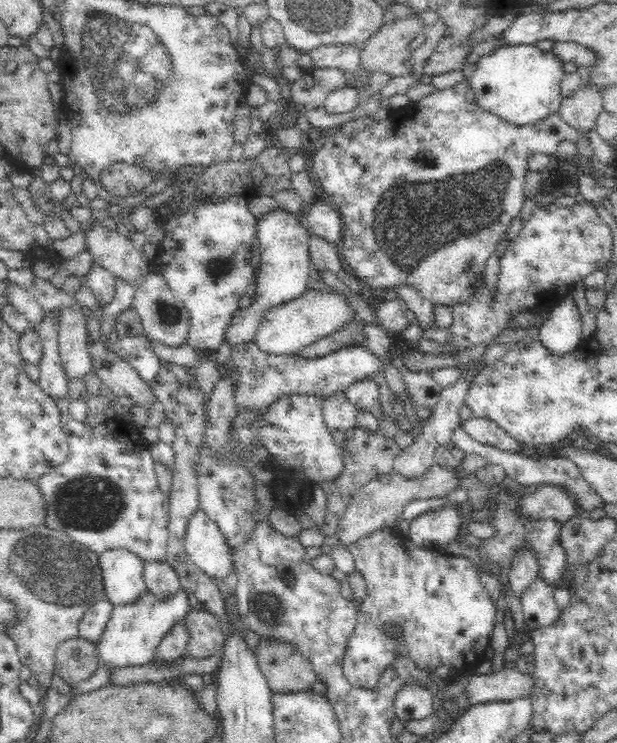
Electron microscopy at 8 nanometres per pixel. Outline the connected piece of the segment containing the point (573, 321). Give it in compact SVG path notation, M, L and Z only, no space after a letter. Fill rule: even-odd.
M573 289L560 295L560 300L550 308L546 320L540 326L538 336L547 349L556 354L576 350L582 341L582 316L574 300Z

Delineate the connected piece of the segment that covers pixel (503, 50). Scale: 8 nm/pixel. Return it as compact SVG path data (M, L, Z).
M506 45L483 55L469 76L468 88L482 109L516 126L534 124L559 110L560 87L565 71L556 56L534 45Z

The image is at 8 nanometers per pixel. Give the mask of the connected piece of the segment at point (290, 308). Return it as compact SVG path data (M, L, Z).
M328 286L320 290L314 290L314 288L306 290L293 299L281 306L276 306L264 316L254 338L263 351L270 354L294 354L303 346L308 346L324 336L330 336L357 319L356 310L352 310L350 298L346 298L346 294L336 292Z

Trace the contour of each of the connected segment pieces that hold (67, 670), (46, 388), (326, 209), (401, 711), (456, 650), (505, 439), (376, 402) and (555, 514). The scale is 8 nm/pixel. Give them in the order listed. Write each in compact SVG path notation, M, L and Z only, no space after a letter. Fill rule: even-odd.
M79 636L61 642L55 652L55 674L69 685L96 678L100 663L96 643Z
M52 312L45 314L45 320L36 326L40 339L44 343L44 356L37 365L40 372L37 384L48 397L54 400L68 400L70 398L68 377L59 355L56 326L58 325L54 321Z
M315 198L306 218L308 234L316 235L330 243L343 240L343 220L337 207L329 199Z
M408 683L398 692L394 708L401 721L421 720L432 714L434 699L430 690Z
M390 527L369 532L346 547L355 558L355 568L362 572L367 590L343 656L343 673L352 686L374 688L382 674L394 664L396 656L408 656L418 668L427 672L450 667L455 673L460 673L467 666L474 666L474 661L482 653L490 652L489 636L499 619L499 607L481 583L470 558L417 547L409 537L400 536ZM386 621L396 621L404 627L402 644L383 633L381 626Z
M473 416L468 420L462 421L460 425L478 442L495 446L503 451L521 453L526 450L525 444L511 437L510 434L491 420Z
M362 378L348 386L345 395L354 409L373 414L376 418L382 418L386 412L382 408L380 390L378 384L372 378Z
M544 483L521 499L522 513L531 518L554 518L564 523L579 510L577 497L564 485Z

